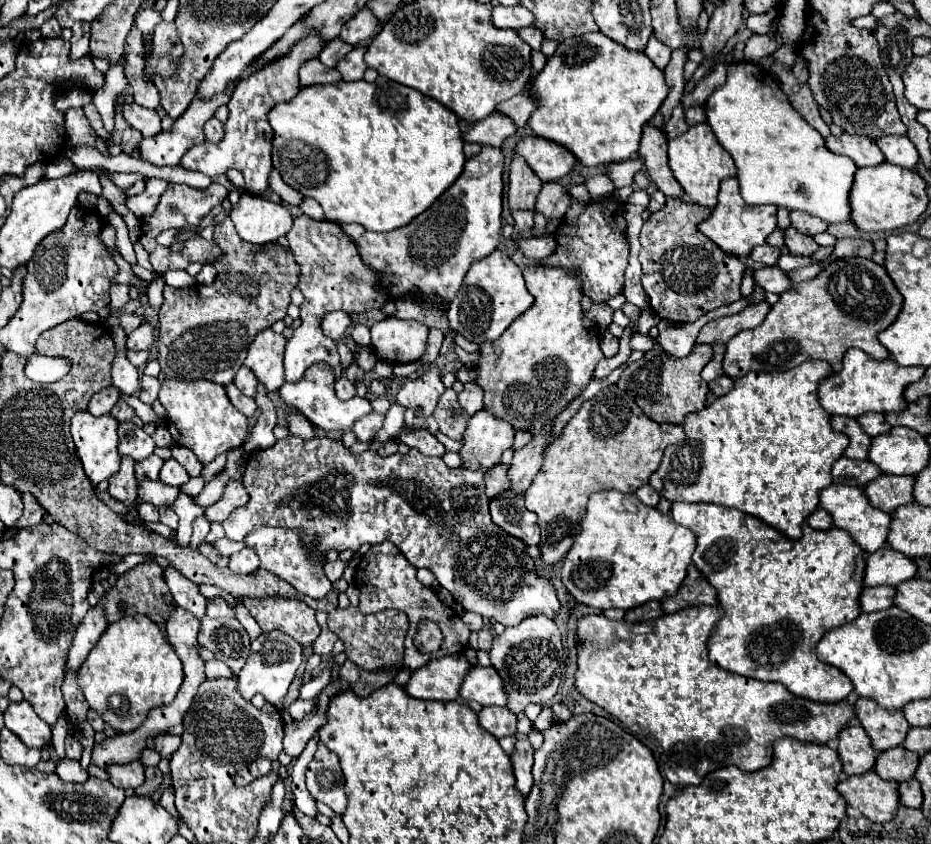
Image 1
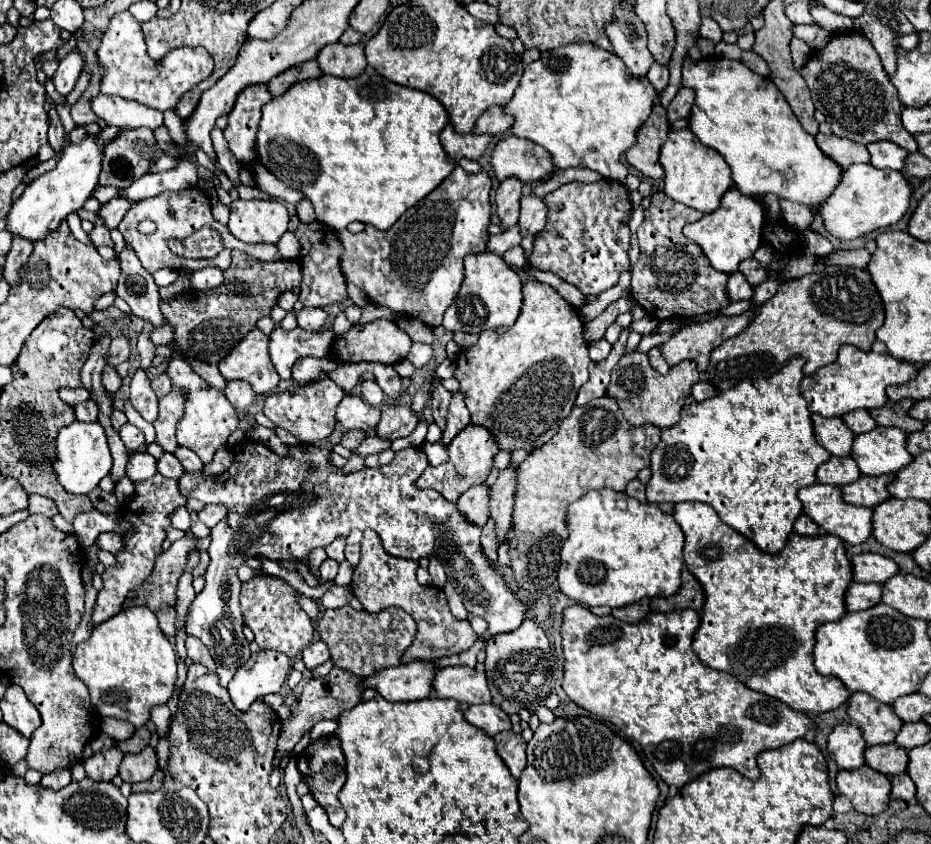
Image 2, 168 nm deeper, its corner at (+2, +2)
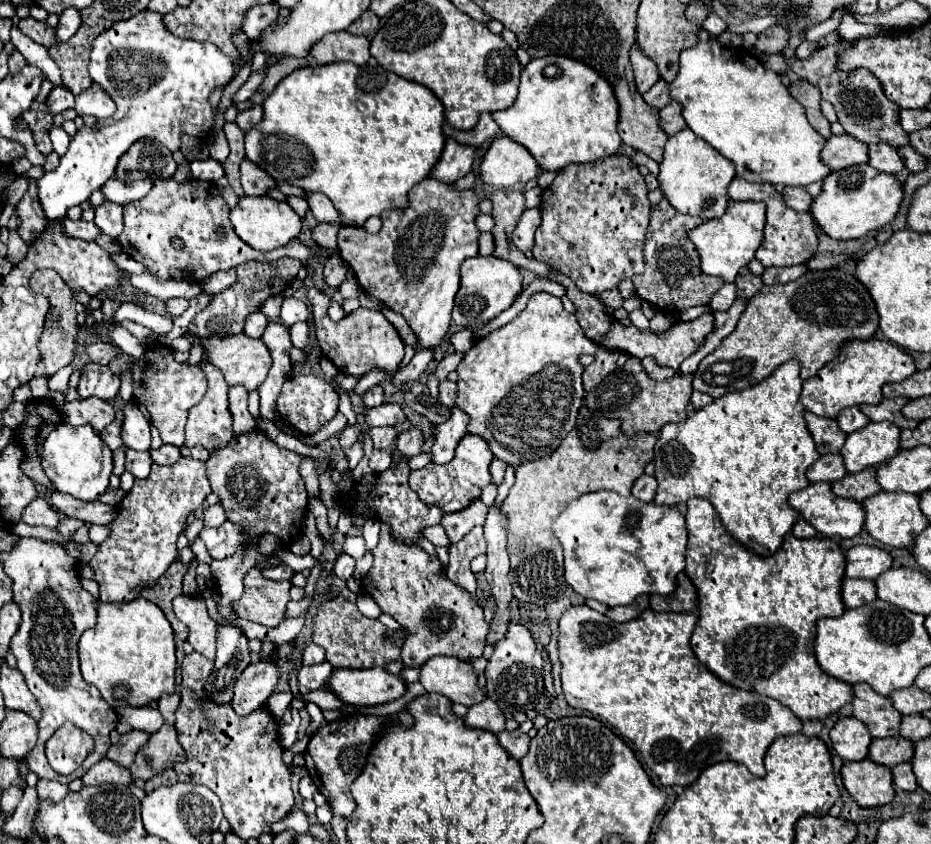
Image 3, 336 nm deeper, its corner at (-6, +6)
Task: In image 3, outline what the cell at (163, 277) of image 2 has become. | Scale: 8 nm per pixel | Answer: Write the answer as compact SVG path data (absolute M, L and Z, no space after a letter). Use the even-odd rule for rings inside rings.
M116 252L116 254L110 254L112 260L124 270L124 272L130 272L130 274L142 274L146 272L146 266L142 262L136 262L132 256L124 254L124 252Z

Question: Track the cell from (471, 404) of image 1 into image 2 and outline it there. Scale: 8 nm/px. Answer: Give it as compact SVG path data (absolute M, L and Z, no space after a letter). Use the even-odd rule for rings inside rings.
M454 394L452 396L452 402L450 402L450 410L448 410L448 416L446 416L446 428L442 432L442 438L440 438L440 444L450 444L454 440L454 436L464 430L464 426L470 424L470 412L464 404L464 396L462 394Z

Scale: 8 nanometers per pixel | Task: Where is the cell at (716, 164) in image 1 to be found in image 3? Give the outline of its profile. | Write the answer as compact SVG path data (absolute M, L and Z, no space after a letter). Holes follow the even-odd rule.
M684 128L668 138L664 146L664 160L660 164L660 190L676 210L700 216L704 220L720 218L728 206L728 186L734 180L734 164L728 162L708 142L698 138L690 128Z

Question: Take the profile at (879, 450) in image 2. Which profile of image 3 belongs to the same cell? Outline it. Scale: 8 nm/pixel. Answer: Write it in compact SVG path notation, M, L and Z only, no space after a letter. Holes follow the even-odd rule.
M870 422L866 428L848 434L840 454L844 456L846 468L856 474L868 466L880 466L882 462L894 458L900 452L900 428L892 422Z

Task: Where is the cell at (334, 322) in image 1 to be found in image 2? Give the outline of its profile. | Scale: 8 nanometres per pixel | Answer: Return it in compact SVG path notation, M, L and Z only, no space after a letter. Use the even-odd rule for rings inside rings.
M302 308L298 314L296 314L296 322L302 330L308 330L308 332L318 332L322 330L322 326L326 324L326 318L328 314L322 310L322 308Z

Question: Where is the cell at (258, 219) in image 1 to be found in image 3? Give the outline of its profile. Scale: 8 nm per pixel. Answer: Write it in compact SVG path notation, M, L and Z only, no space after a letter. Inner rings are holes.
M244 196L244 198L240 198L236 208L232 208L232 212L230 212L230 220L232 220L236 234L246 244L250 244L254 250L262 250L262 252L268 252L268 250L274 250L274 248L288 244L290 240L298 238L300 228L302 228L300 216L286 202L274 200L270 196Z

